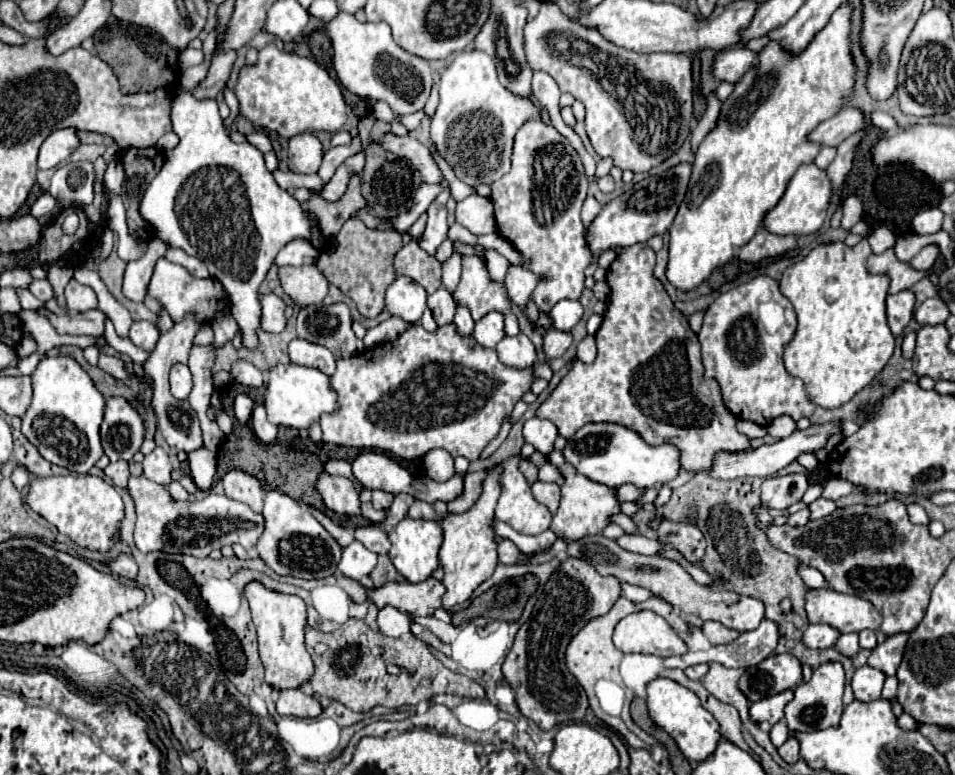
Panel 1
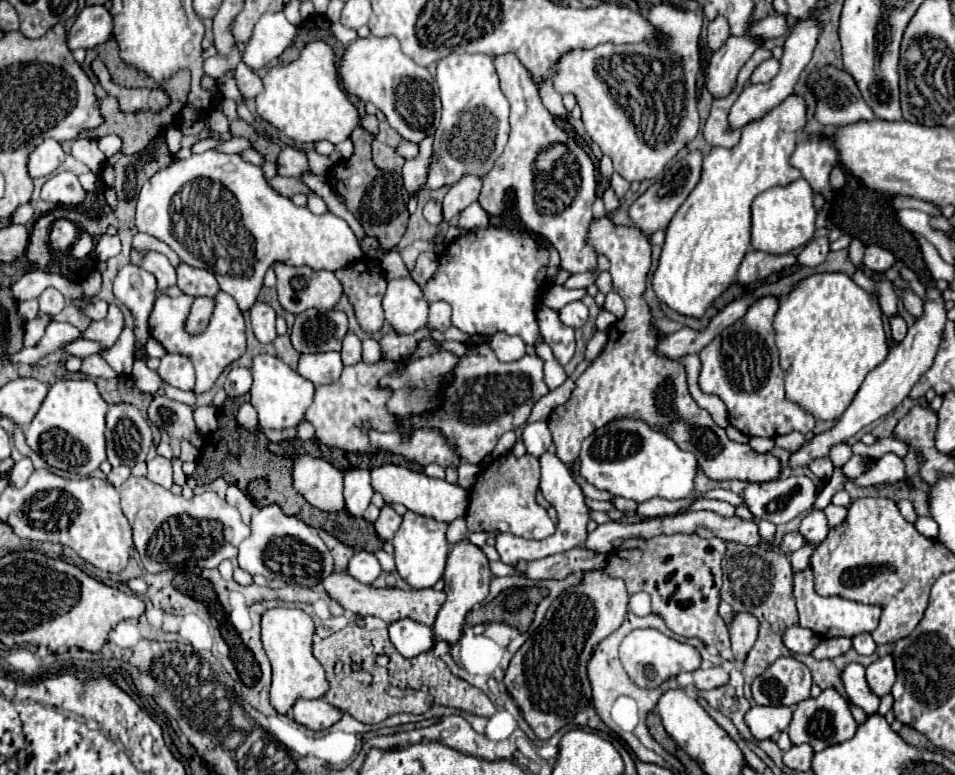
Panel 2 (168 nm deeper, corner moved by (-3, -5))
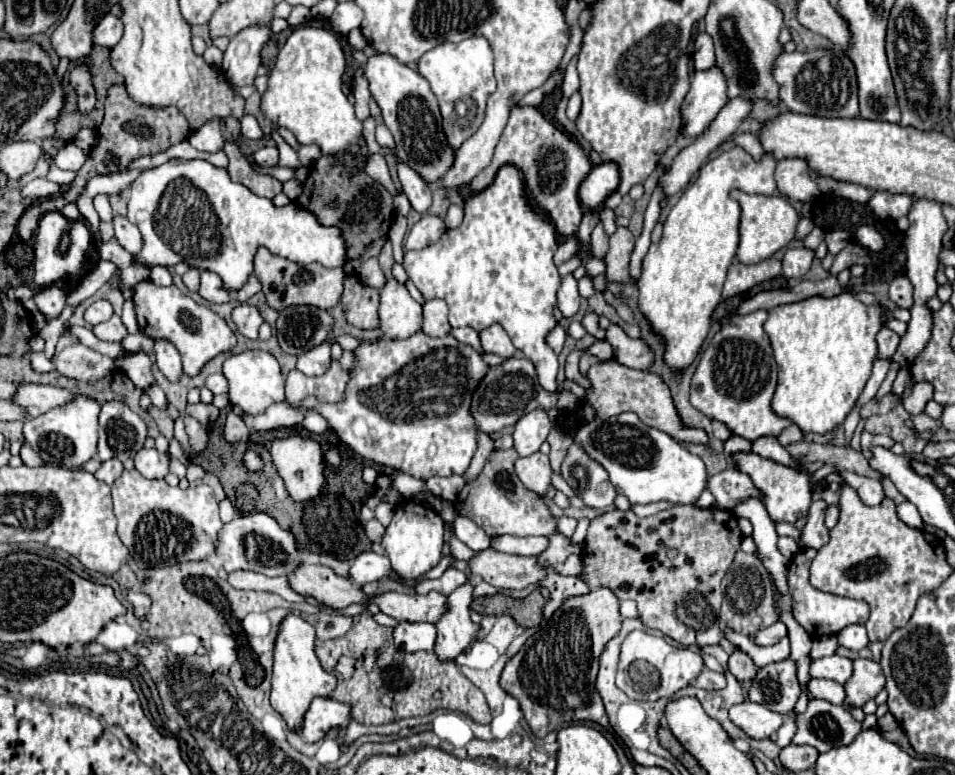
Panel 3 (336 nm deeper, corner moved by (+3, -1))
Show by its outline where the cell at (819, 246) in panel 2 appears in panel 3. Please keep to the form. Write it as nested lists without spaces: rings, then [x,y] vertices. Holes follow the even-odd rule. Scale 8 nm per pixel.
[[[790,247],[782,259],[782,275],[784,277],[804,277],[810,271],[814,259],[814,251],[808,247]]]

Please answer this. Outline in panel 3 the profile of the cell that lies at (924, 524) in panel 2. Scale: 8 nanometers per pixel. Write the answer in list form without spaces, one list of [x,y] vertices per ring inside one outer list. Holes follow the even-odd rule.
[[[904,501],[904,503],[898,505],[898,517],[900,517],[908,527],[912,527],[912,529],[924,527],[924,521],[922,521],[918,509],[916,509],[912,503],[908,503],[908,501]]]

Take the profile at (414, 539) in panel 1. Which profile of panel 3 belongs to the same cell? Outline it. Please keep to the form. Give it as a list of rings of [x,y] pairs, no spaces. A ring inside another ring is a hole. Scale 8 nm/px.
[[[404,499],[394,507],[394,519],[386,527],[386,535],[382,539],[382,547],[392,563],[392,569],[404,579],[418,579],[420,575],[428,573],[432,567],[438,565],[442,559],[442,545],[444,545],[444,521],[442,517],[412,499]]]

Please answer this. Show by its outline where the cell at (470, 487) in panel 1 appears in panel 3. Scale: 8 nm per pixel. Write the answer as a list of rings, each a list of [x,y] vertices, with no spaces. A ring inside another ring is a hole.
[[[514,449],[494,451],[486,461],[484,471],[474,481],[466,483],[466,487],[458,495],[456,507],[454,507],[456,515],[472,519],[476,525],[486,529],[486,533],[490,537],[502,535],[502,533],[510,533],[516,537],[552,535],[556,531],[556,519],[546,509],[546,505],[542,503],[542,497],[528,491],[516,479],[516,473],[514,473],[514,461],[516,459],[518,459],[518,453]],[[464,493],[466,493],[466,499],[464,499]],[[506,497],[510,501],[506,501]]]

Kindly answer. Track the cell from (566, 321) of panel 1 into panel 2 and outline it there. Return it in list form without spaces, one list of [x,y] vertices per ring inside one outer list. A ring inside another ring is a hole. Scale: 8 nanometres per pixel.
[[[572,301],[568,303],[562,311],[560,311],[560,319],[562,323],[566,323],[568,327],[582,327],[588,319],[588,307],[582,303],[582,301]]]

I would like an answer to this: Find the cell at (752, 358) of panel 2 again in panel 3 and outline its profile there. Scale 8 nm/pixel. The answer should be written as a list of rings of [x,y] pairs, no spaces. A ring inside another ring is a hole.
[[[754,311],[748,315],[734,315],[722,323],[722,329],[712,337],[712,341],[702,351],[702,357],[696,365],[690,383],[690,403],[702,411],[706,417],[722,421],[732,433],[742,435],[748,441],[754,441],[762,435],[778,437],[786,427],[792,425],[788,417],[778,417],[772,411],[772,395],[776,389],[776,361],[770,347],[770,341],[762,329],[768,311]]]

